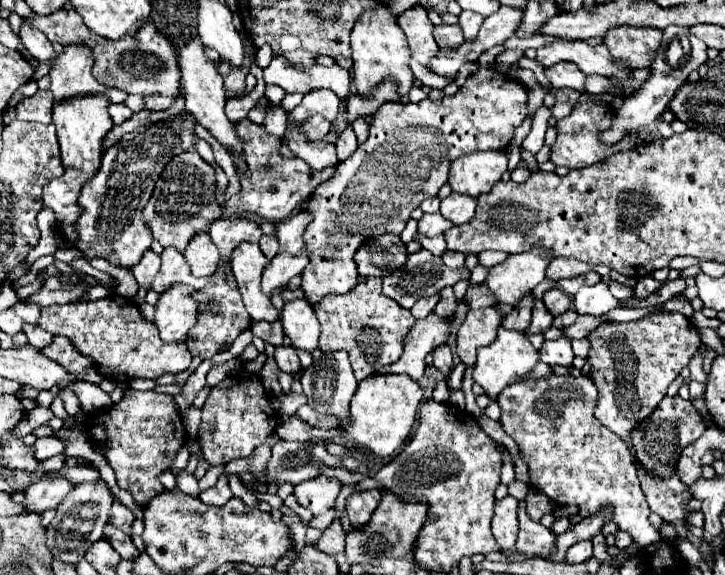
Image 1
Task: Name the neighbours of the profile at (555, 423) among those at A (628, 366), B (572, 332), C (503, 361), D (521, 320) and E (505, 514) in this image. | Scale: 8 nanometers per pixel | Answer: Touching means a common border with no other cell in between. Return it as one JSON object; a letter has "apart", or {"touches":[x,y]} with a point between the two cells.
{"A":{"touches":[600,420]},"B":"apart","C":{"touches":[505,387]},"D":"apart","E":"apart"}

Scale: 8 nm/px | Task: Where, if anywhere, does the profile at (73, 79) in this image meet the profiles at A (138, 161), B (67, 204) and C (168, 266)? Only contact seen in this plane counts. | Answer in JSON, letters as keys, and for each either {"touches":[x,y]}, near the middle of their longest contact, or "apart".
{"A":"apart","B":{"touches":[87,93]},"C":"apart"}

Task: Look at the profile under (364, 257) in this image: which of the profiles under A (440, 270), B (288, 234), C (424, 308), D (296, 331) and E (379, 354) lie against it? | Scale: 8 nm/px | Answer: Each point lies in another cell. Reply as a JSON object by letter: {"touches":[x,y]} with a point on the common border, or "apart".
{"A":{"touches":[397,267]},"B":"apart","C":"apart","D":"apart","E":{"touches":[375,276]}}

